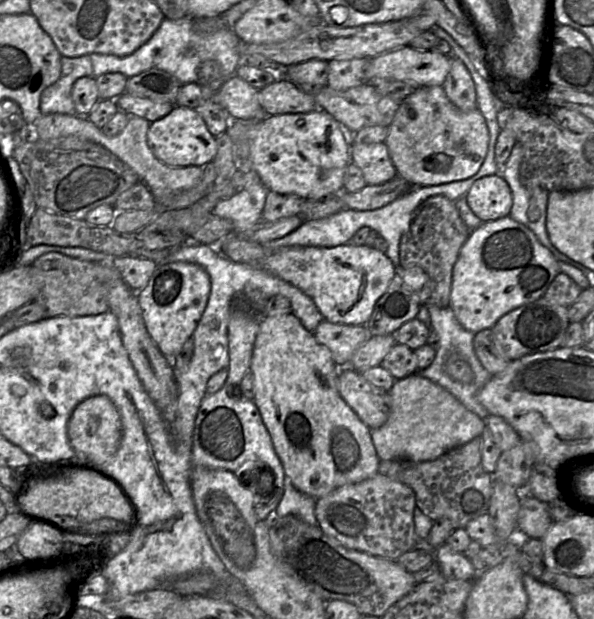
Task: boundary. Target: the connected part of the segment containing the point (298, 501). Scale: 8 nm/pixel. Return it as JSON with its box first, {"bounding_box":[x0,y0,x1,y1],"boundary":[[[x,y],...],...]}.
{"bounding_box":[273,476,317,525],"boundary":[[[285,476],[284,493],[273,512],[274,517],[293,515],[311,525],[317,525],[315,516],[315,498],[297,490]]]}

